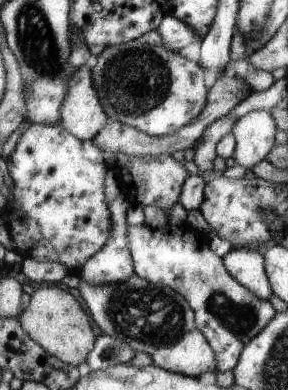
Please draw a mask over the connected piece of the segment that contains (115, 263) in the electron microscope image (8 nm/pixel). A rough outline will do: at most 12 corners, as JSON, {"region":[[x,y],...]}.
{"region":[[121,192],[108,203],[113,229],[78,274],[93,286],[135,275]]}

